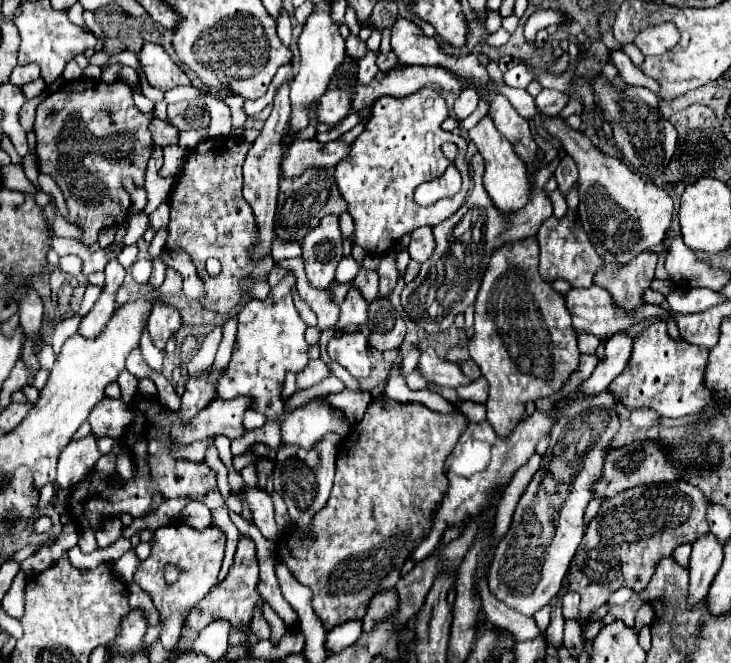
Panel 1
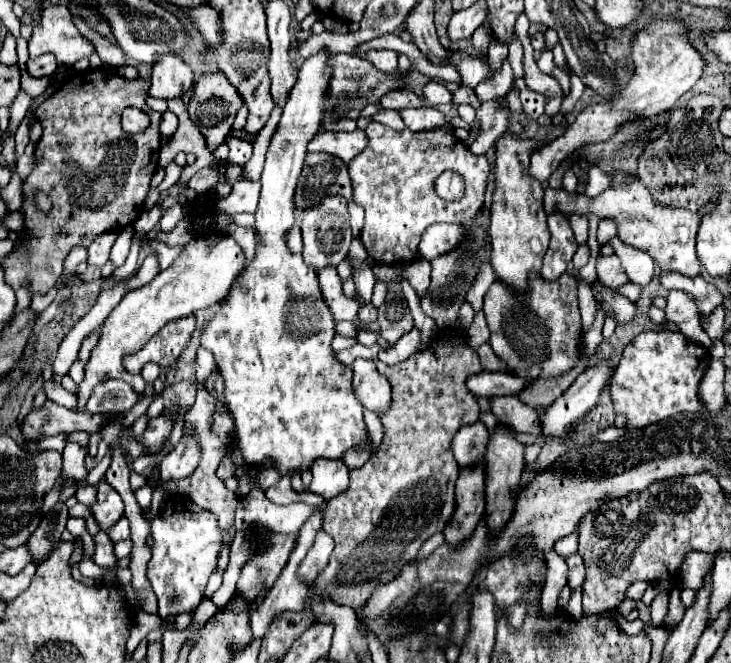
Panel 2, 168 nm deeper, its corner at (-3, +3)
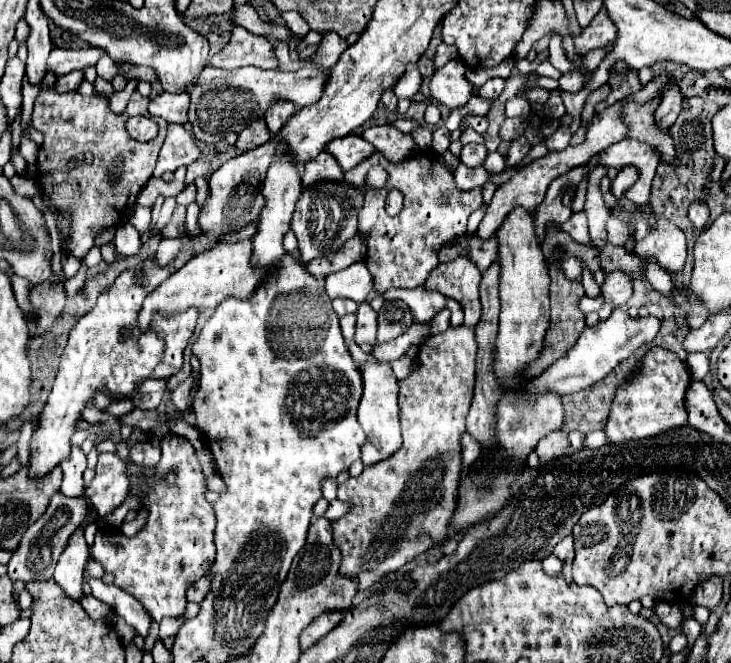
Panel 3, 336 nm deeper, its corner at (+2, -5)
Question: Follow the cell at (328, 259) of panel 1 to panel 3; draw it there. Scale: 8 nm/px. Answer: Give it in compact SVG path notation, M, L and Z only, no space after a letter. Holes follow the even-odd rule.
M345 182L343 186L319 186L319 190L305 190L291 220L291 230L299 240L299 262L309 264L315 258L329 258L351 236L355 236L359 206L359 190L351 190L351 186L347 186Z

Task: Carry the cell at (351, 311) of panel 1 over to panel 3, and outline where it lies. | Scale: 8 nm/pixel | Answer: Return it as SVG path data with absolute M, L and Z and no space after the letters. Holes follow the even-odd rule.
M363 302L357 310L355 342L357 344L375 344L377 342L375 332L377 332L377 314L367 302Z

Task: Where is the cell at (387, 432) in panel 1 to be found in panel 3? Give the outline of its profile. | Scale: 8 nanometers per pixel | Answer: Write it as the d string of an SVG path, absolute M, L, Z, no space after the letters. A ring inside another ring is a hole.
M461 324L459 328L449 328L441 334L429 336L425 344L419 346L419 360L429 362L421 362L411 376L399 380L399 420L403 432L401 450L397 450L391 458L377 462L377 466L365 466L357 478L349 478L339 486L337 498L349 504L349 512L331 522L333 542L343 556L339 574L343 578L357 578L359 590L371 588L375 582L397 572L447 536L447 528L459 498L459 480L463 470L459 438L465 432L465 418L471 408L475 386L477 344L473 336L473 328Z

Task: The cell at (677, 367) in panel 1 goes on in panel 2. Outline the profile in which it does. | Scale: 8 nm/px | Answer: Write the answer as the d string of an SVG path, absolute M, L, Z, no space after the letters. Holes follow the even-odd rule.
M660 330L660 332L642 332L638 334L626 348L620 358L620 364L612 376L612 404L616 414L626 416L626 428L644 428L648 424L660 422L668 416L680 414L680 412L698 412L702 410L702 402L698 398L698 384L704 376L704 370L708 368L712 356L708 350L698 346L696 342L690 342L680 332Z

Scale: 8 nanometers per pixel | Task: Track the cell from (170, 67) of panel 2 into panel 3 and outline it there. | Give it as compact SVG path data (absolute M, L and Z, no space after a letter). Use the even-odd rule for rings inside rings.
M161 92L149 102L149 114L161 116L167 122L187 122L187 108L189 108L189 94L187 92Z

